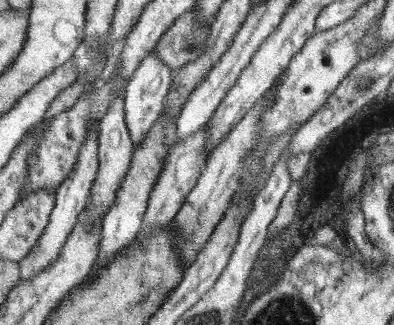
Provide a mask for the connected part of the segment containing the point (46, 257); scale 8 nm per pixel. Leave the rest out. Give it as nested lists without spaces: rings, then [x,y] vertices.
[[[92,124],[91,133],[87,137],[87,141],[79,154],[79,161],[75,163],[74,169],[67,178],[59,185],[56,193],[55,205],[50,213],[48,225],[46,225],[42,235],[40,235],[37,243],[31,248],[31,251],[21,260],[19,260],[19,271],[22,272],[22,280],[32,278],[36,272],[40,272],[42,268],[50,266],[58,254],[66,240],[68,234],[72,232],[72,228],[76,225],[80,212],[84,209],[90,195],[90,188],[94,186],[98,175],[98,147],[99,147],[99,126]]]

